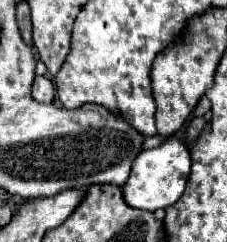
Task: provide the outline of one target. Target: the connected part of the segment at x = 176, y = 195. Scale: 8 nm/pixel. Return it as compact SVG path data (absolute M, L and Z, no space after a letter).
M168 137L166 143L162 143L160 147L142 151L138 155L138 159L134 159L130 179L122 187L126 203L130 207L146 209L146 211L166 209L166 207L174 205L184 193L184 187L186 187L188 175L190 175L190 165L192 165L192 161L190 161L188 147L176 137Z

